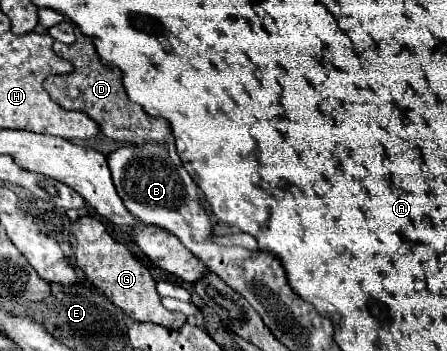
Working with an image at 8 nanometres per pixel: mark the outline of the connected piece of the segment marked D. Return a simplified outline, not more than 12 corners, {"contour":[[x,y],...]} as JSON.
{"contour":[[78,33],[54,51],[74,65],[44,81],[62,109],[84,111],[114,141],[164,143],[150,117]]}

